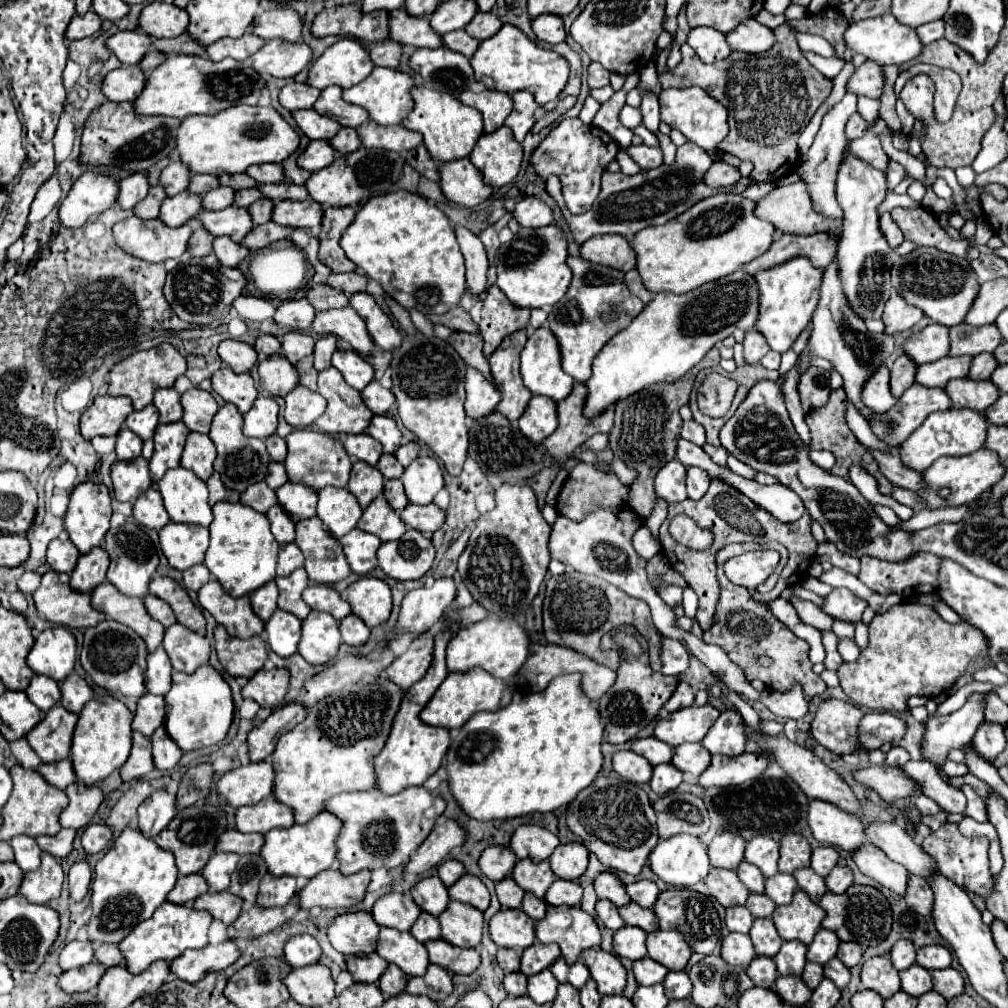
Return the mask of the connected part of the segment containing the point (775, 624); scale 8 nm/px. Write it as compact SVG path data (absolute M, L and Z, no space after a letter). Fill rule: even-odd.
M746 542L746 544L738 544L738 546L726 546L726 550L718 552L718 580L720 580L720 588L722 588L720 594L722 596L720 596L720 602L718 602L714 626L704 632L702 640L706 644L720 646L728 654L728 658L744 670L746 682L760 680L774 692L790 692L790 688L800 684L802 690L804 690L806 702L810 702L812 698L822 696L828 686L822 682L822 678L818 678L812 672L812 662L808 660L808 650L810 650L808 642L798 638L796 634L792 634L792 630L788 626L784 626L782 622L778 622L774 616L770 616L770 612L766 612L764 606L746 606L746 604L752 604L752 600L746 594L746 588L732 584L720 568L720 562L730 560L730 556L738 556L742 552L758 550L758 548L770 548L770 550L780 552L780 546L782 544L776 544L776 542L770 542L770 544ZM760 654L770 656L774 660L774 664L770 668L758 666L756 658ZM778 688L782 688L782 690L778 690Z

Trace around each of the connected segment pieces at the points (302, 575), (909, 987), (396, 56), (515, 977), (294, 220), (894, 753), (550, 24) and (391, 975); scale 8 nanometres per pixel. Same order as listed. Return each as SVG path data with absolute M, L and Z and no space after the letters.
M298 568L286 578L276 578L276 584L280 588L280 598L278 598L278 608L286 610L290 614L296 614L300 620L304 620L310 612L310 606L302 600L302 592L308 586L306 570Z
M912 964L908 970L900 972L900 980L902 980L902 990L910 996L916 996L916 998L932 990L930 972L918 964Z
M384 40L378 42L370 50L370 58L376 66L386 66L386 68L398 68L400 58L402 58L402 44L396 40Z
M512 972L504 976L504 988L510 996L524 996L526 994L526 976L522 972Z
M312 198L304 202L278 202L274 206L274 222L282 226L292 226L292 228L318 228L324 218L322 206L314 202Z
M892 748L890 752L886 752L884 766L904 766L908 760L910 760L910 756L904 748Z
M554 14L536 16L532 20L532 30L540 40L544 40L548 44L558 44L558 42L566 40L564 20L560 16L554 16Z
M390 964L390 966L386 968L386 972L380 976L378 986L380 986L380 990L382 990L386 996L396 996L396 994L404 992L406 982L408 982L408 976L406 976L398 966Z

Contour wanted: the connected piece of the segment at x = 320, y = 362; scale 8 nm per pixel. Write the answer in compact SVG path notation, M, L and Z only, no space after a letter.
M324 336L316 340L314 346L314 368L316 370L326 370L330 368L330 358L336 352L336 338L334 336Z

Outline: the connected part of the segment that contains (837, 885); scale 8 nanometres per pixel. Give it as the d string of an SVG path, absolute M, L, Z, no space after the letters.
M834 866L826 876L826 888L834 894L842 894L848 886L852 886L852 870L848 866Z

